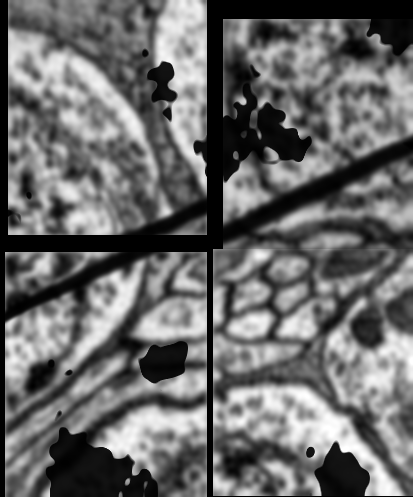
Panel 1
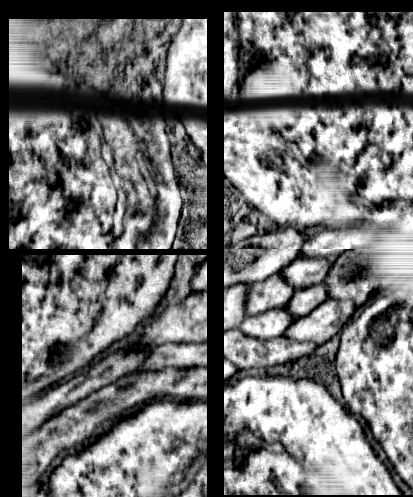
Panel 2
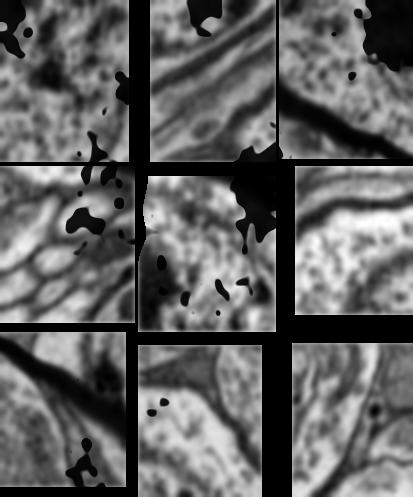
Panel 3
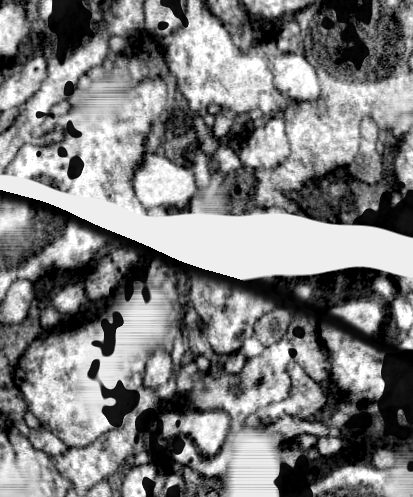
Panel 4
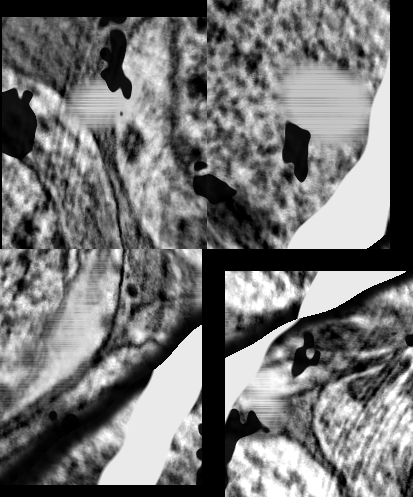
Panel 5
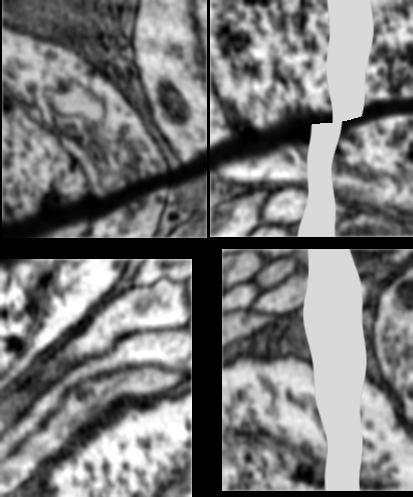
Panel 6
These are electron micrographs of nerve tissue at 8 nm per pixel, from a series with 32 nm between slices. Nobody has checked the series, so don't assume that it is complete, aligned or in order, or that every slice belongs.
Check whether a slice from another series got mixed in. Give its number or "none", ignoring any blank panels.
4

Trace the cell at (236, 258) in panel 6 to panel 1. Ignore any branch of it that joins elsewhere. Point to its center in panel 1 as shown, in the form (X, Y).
(258, 292)

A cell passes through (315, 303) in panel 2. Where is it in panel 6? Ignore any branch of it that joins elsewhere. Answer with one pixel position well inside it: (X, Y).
(273, 273)

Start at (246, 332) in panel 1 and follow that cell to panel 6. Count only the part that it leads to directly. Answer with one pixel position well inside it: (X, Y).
(238, 298)

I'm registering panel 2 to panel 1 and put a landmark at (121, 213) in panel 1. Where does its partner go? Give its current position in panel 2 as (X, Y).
(125, 180)

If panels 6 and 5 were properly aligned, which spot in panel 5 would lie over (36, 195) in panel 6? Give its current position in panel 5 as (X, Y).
(10, 224)

